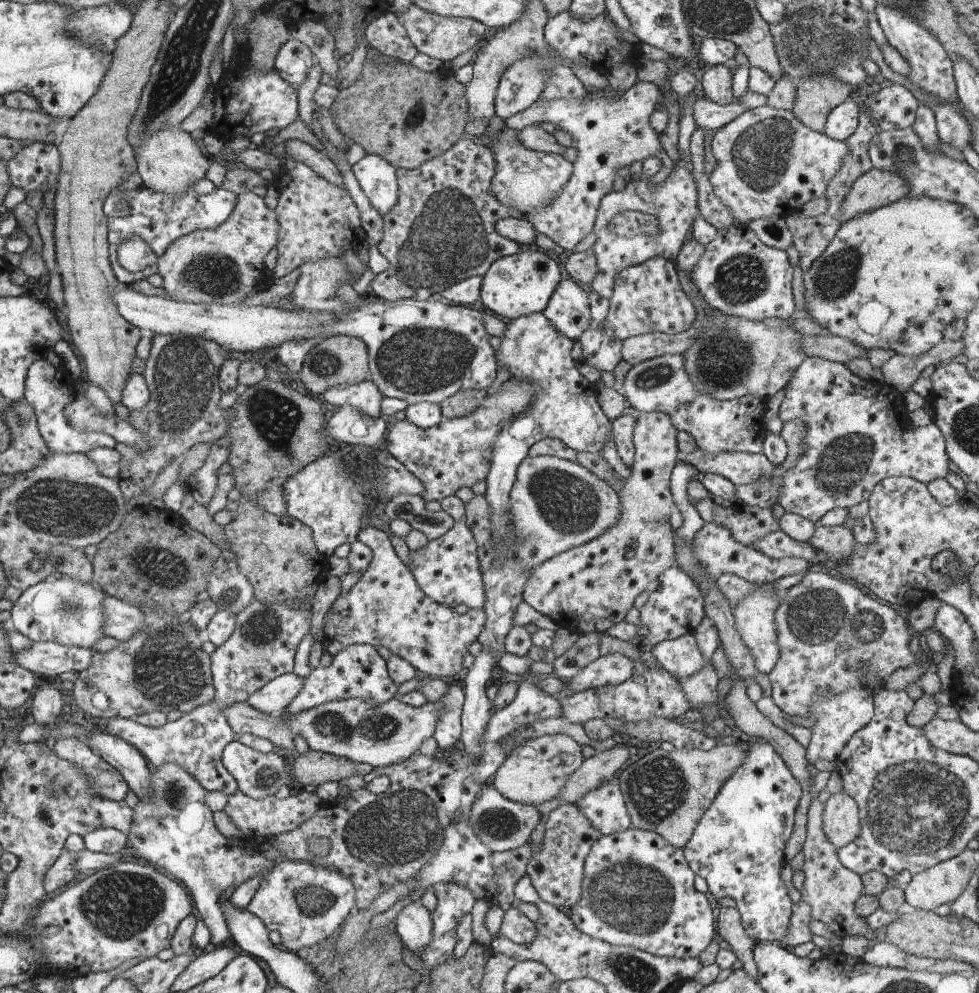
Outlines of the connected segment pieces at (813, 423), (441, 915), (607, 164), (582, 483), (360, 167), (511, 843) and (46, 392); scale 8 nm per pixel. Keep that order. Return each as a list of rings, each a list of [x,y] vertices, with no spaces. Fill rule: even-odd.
[[[806,357],[800,366],[797,366],[793,377],[791,378],[785,399],[782,401],[781,409],[779,410],[779,417],[783,422],[802,419],[805,422],[807,433],[804,439],[806,443],[804,452],[802,453],[801,459],[798,461],[796,466],[793,466],[781,477],[781,489],[779,490],[779,503],[785,508],[786,513],[796,513],[808,520],[811,520],[814,524],[818,525],[819,520],[832,508],[841,507],[842,509],[849,509],[850,507],[859,505],[861,502],[868,501],[874,487],[884,478],[891,477],[894,475],[904,475],[913,478],[914,480],[923,482],[927,485],[936,479],[944,479],[945,476],[950,472],[950,459],[947,455],[947,448],[945,443],[944,435],[938,428],[938,425],[931,422],[925,427],[915,427],[908,415],[908,410],[905,407],[902,393],[896,388],[878,381],[867,381],[858,377],[848,369],[846,364],[840,362],[829,361],[820,357]]]
[[[436,883],[432,886],[437,896],[436,908],[431,913],[432,942],[418,954],[430,971],[452,955],[458,942],[456,927],[464,914],[473,909],[475,896],[463,884]]]
[[[639,81],[623,97],[588,94],[582,100],[554,99],[547,103],[538,100],[505,120],[506,129],[518,132],[530,125],[552,122],[557,129],[569,132],[576,144],[573,173],[564,190],[549,205],[525,216],[538,233],[551,238],[563,252],[571,253],[574,246],[593,231],[600,199],[612,191],[616,171],[630,166],[635,160],[654,157],[662,149],[660,134],[652,130],[649,121],[659,95],[660,90],[655,84]]]
[[[529,454],[524,460],[521,460],[519,467],[517,468],[516,480],[514,481],[512,490],[509,494],[509,512],[511,513],[511,522],[513,524],[513,534],[515,535],[515,560],[517,564],[524,571],[532,571],[537,566],[544,564],[547,560],[550,560],[557,554],[566,552],[567,550],[576,548],[593,538],[599,537],[600,533],[603,533],[607,528],[610,528],[620,516],[621,504],[618,493],[612,486],[610,486],[604,480],[600,480],[595,474],[592,474],[587,468],[584,468],[577,460],[571,461],[568,459],[561,459],[552,455],[538,455],[531,457]]]
[[[368,155],[353,165],[353,171],[364,194],[384,216],[398,200],[397,169],[385,158]]]
[[[490,783],[484,784],[468,812],[474,834],[492,852],[509,851],[530,842],[530,834],[538,826],[541,814],[534,805],[527,805],[508,800]]]
[[[46,358],[37,360],[28,370],[26,378],[26,401],[32,405],[37,416],[37,425],[52,453],[82,453],[87,454],[92,449],[106,447],[109,449],[119,448],[114,437],[104,433],[89,433],[76,430],[65,417],[65,406],[71,401],[74,392],[74,379],[64,369],[52,366]]]

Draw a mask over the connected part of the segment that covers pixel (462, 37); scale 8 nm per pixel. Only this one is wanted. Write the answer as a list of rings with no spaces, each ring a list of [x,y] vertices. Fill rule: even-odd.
[[[414,4],[410,5],[403,15],[400,15],[400,19],[417,52],[438,58],[443,62],[454,60],[456,56],[474,48],[482,38],[486,38],[490,34],[487,26],[480,21],[464,17],[443,17],[422,10]]]

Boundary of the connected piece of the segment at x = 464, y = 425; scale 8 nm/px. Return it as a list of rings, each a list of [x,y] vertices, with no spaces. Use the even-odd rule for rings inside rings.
[[[510,377],[494,392],[486,395],[474,412],[468,416],[457,419],[443,418],[436,426],[423,429],[414,426],[406,419],[399,420],[387,428],[385,440],[386,450],[399,460],[404,466],[423,484],[421,497],[426,501],[440,501],[446,496],[454,495],[458,489],[471,489],[476,482],[485,480],[491,467],[491,456],[493,455],[493,444],[505,424],[508,424],[515,416],[525,411],[537,399],[538,390],[530,381]]]

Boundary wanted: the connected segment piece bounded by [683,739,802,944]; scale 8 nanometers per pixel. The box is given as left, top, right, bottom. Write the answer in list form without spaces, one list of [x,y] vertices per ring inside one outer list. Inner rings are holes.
[[[759,739],[756,742],[745,745],[745,757],[743,763],[740,764],[738,768],[732,773],[732,776],[729,776],[729,779],[721,786],[721,789],[716,793],[712,804],[708,807],[708,810],[702,815],[700,822],[696,825],[694,832],[692,833],[692,838],[688,840],[686,846],[683,848],[685,859],[690,865],[692,872],[695,875],[700,875],[706,882],[709,888],[709,891],[714,894],[717,900],[728,896],[736,902],[736,908],[741,914],[741,921],[747,935],[750,938],[753,938],[758,943],[778,943],[781,938],[785,935],[785,932],[788,930],[788,925],[790,922],[790,917],[792,914],[791,906],[793,902],[788,896],[788,890],[784,885],[784,882],[780,879],[780,871],[786,864],[784,849],[788,839],[791,837],[794,825],[795,825],[795,812],[800,802],[800,796],[802,796],[802,787],[801,784],[792,776],[788,767],[782,757],[778,753],[772,750],[771,744],[768,744],[767,740]]]

